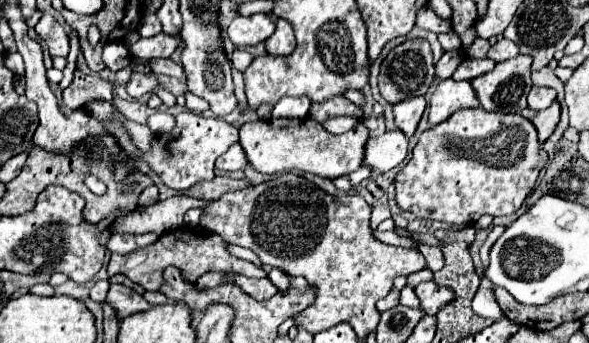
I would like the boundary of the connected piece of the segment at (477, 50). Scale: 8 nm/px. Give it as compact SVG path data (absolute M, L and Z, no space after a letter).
M477 39L473 45L471 45L471 51L467 51L467 57L473 57L473 59L481 59L481 57L487 57L487 51L489 51L491 43L485 41L485 39Z

